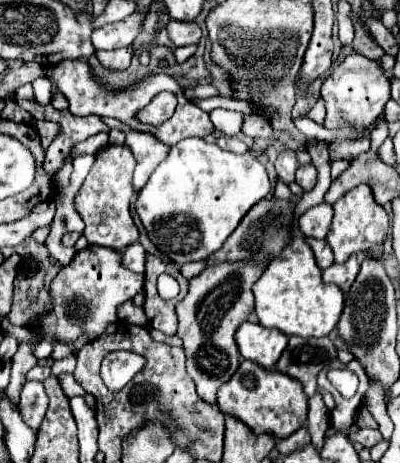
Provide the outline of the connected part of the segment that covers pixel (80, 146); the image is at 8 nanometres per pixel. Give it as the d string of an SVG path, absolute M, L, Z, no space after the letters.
M99 132L95 136L89 136L87 140L83 142L75 142L65 158L65 162L73 162L79 154L95 154L99 150L103 150L103 146L108 145L109 134L107 132Z

